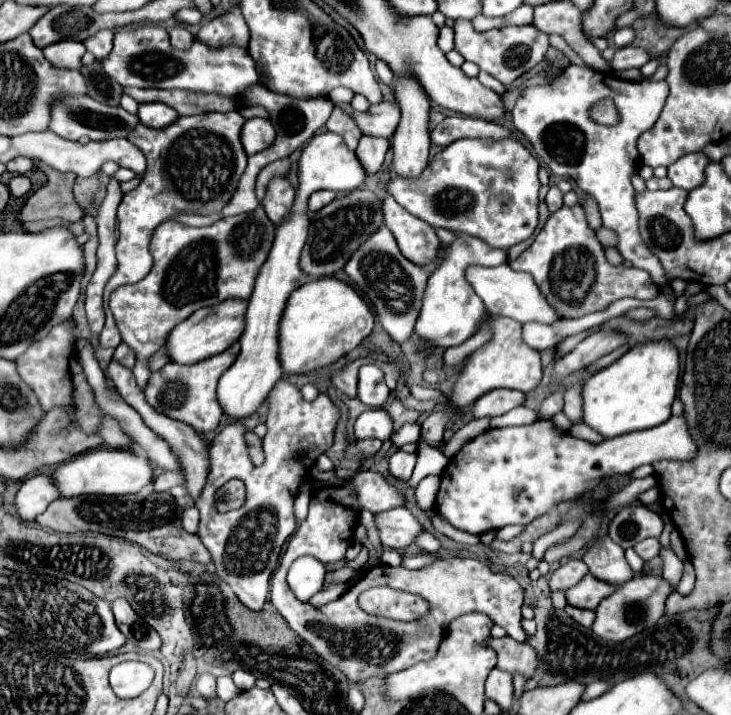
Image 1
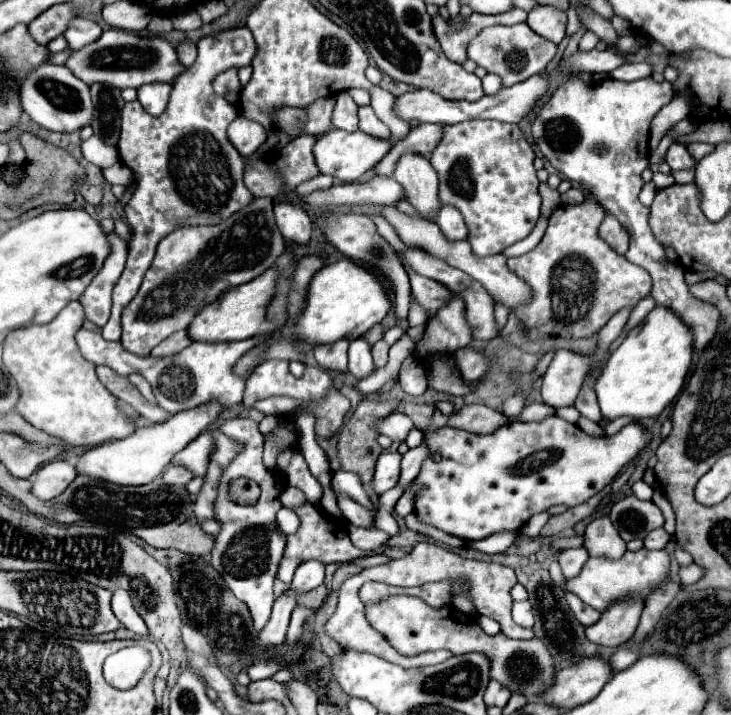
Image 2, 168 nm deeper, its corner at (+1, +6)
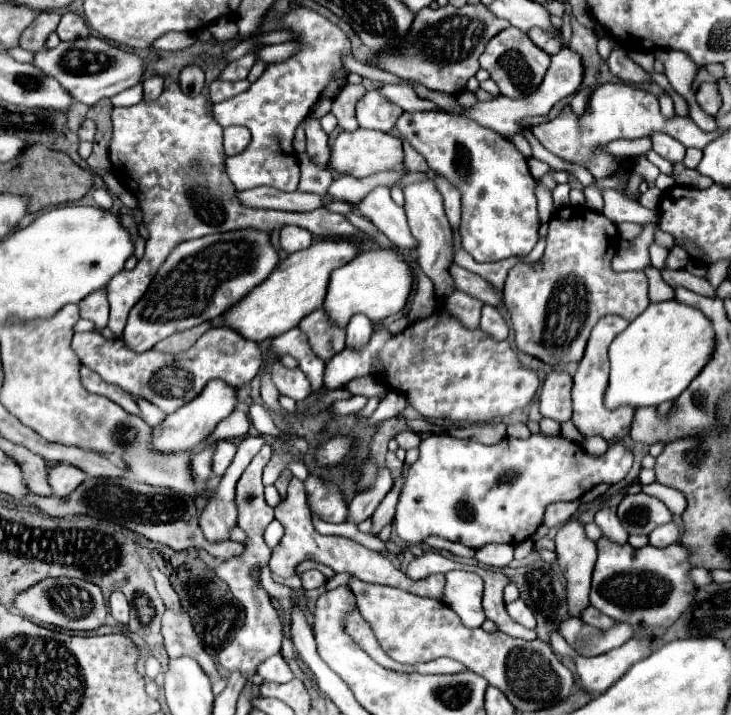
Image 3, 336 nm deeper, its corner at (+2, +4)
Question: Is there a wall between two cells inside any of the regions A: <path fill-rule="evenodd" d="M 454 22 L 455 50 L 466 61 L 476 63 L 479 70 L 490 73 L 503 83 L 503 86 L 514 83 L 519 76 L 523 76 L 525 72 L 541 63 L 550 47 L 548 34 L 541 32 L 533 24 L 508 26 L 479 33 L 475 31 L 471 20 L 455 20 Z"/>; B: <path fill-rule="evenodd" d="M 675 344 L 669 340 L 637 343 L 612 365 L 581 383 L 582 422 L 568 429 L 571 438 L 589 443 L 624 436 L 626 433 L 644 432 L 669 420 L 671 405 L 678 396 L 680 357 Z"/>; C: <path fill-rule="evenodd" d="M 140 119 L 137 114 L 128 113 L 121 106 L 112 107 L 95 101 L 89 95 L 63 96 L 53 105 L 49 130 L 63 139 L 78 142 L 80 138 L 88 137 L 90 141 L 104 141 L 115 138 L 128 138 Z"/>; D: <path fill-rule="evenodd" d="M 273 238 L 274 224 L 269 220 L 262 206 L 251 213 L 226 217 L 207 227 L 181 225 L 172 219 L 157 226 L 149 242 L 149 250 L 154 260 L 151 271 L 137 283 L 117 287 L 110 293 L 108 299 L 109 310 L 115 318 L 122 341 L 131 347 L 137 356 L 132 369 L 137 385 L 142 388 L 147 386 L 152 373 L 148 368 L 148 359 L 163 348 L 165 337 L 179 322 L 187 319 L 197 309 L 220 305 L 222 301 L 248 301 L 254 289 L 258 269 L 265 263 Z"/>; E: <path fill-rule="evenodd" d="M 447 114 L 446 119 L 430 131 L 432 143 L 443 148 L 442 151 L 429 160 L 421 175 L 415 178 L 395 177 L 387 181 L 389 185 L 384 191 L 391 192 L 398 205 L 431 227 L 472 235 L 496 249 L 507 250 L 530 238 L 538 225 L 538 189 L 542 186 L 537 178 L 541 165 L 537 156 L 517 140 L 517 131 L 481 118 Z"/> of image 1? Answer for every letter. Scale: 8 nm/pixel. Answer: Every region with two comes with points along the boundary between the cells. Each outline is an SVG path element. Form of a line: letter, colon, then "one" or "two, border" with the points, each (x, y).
A: one
B: two, border (582, 422), (593, 430), (604, 438)
C: one
D: one
E: two, border (516, 140), (514, 138), (495, 140), (487, 137), (466, 137), (453, 140), (444, 148)

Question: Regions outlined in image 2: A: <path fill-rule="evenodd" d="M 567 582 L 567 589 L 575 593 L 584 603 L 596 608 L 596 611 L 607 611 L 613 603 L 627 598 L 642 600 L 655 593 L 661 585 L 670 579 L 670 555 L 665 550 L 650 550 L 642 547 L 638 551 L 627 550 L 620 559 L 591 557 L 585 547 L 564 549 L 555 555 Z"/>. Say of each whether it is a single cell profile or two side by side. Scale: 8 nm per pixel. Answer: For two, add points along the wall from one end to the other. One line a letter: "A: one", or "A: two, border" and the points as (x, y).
A: two, border (590, 555), (576, 576), (568, 580)

